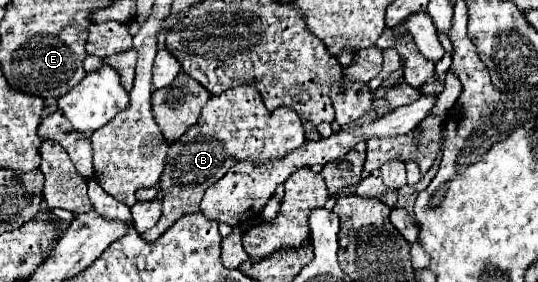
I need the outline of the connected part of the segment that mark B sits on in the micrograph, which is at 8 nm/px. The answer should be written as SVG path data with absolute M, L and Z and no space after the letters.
M236 86L220 96L212 96L198 118L198 122L184 132L168 150L166 168L160 178L162 188L162 218L152 230L146 230L140 238L146 242L156 242L180 216L198 212L204 192L226 174L240 160L252 160L256 164L278 160L288 152L304 144L302 120L292 108L276 108L270 112L264 108L260 92L250 86Z

